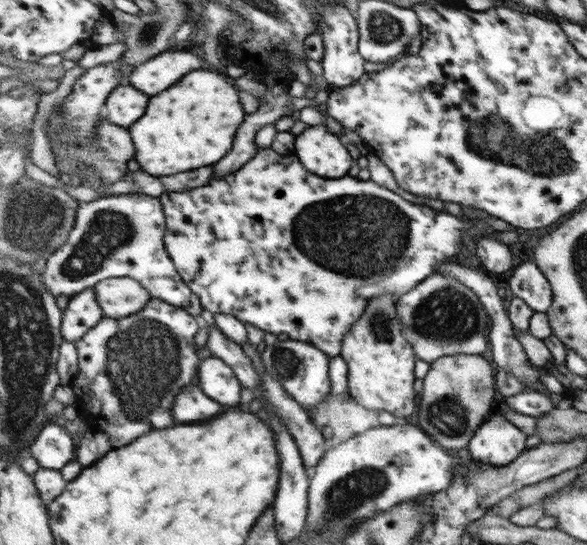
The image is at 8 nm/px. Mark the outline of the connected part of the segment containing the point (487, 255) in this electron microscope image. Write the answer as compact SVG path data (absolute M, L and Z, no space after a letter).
M482 237L477 242L476 255L483 261L486 269L491 269L494 273L505 273L509 269L514 269L518 264L518 259L513 256L513 251L508 245L494 240L493 238Z

